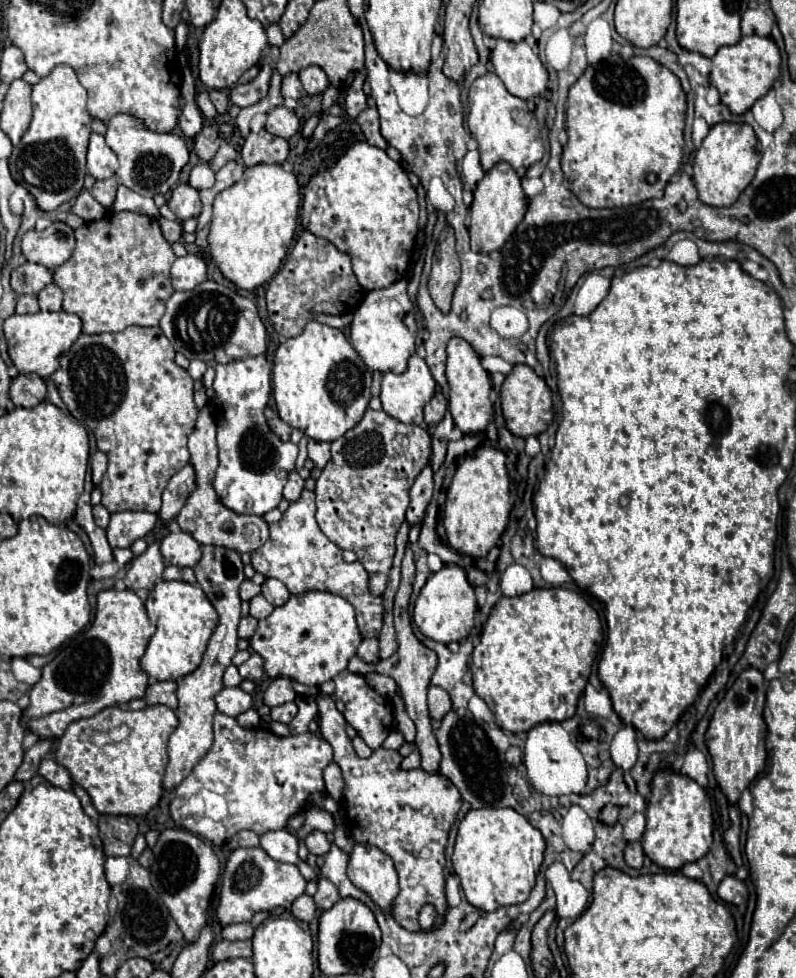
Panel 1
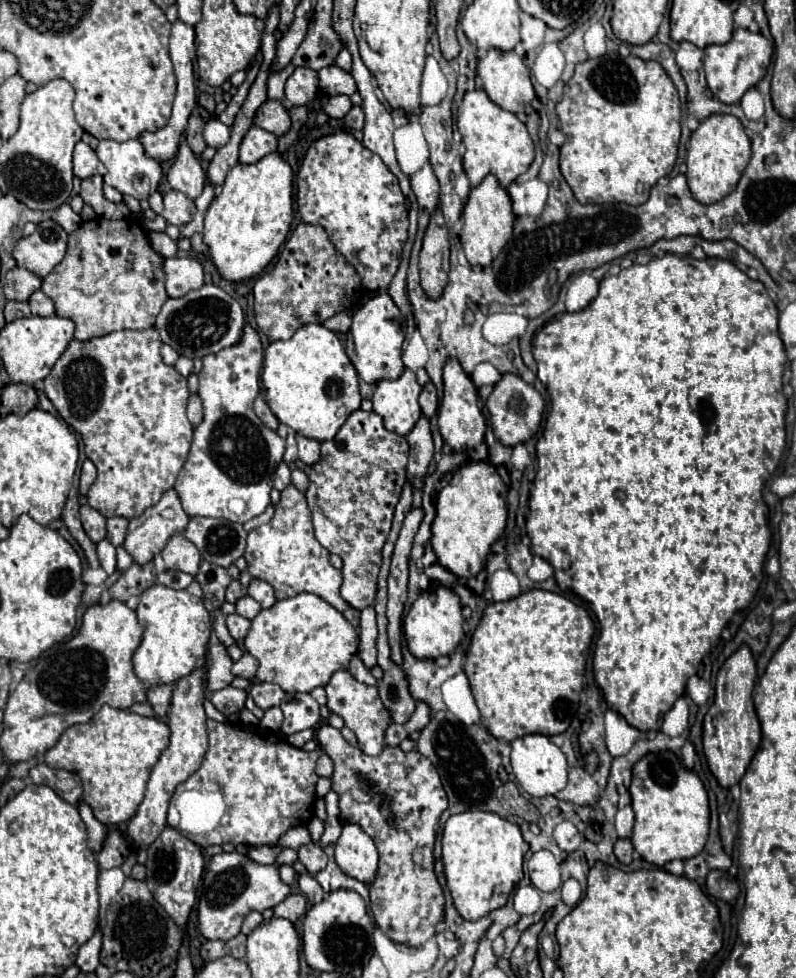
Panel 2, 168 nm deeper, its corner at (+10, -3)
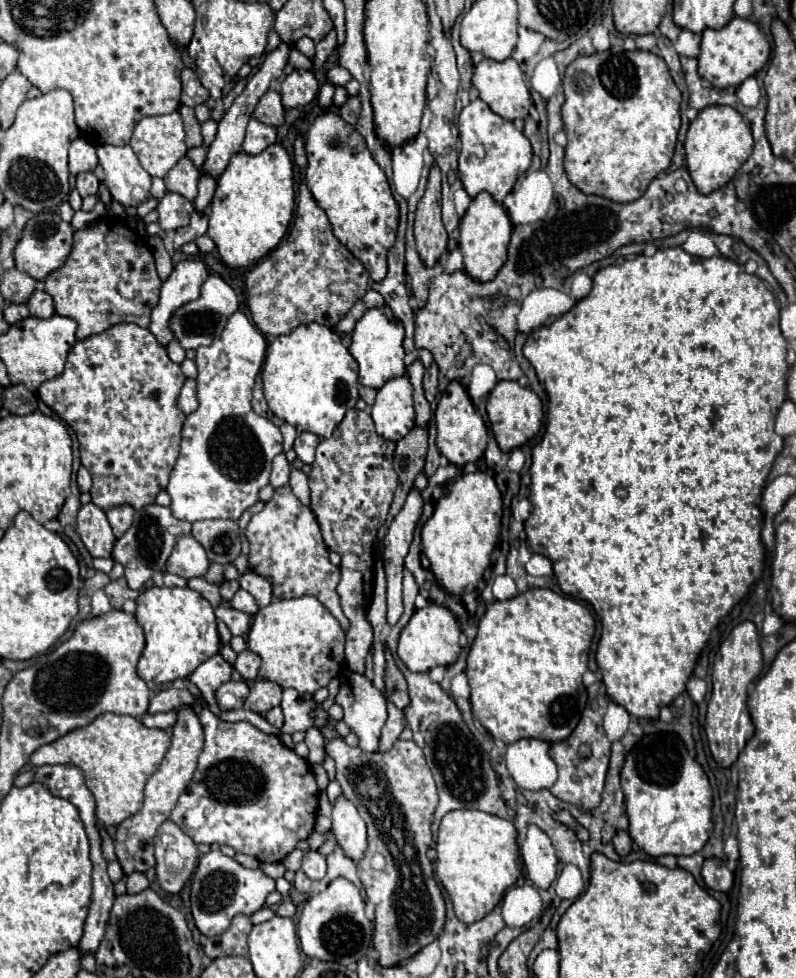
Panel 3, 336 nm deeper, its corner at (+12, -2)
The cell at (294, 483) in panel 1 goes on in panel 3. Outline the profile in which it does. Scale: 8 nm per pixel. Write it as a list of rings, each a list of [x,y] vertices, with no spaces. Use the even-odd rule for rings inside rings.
[[[278,454],[272,462],[272,474],[270,474],[270,484],[274,488],[280,488],[280,486],[286,486],[288,484],[288,478],[290,478],[290,464],[286,460],[284,454]]]

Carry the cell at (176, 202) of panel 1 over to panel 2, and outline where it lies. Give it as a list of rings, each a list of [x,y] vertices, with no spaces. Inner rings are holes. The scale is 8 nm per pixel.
[[[168,191],[164,193],[164,211],[162,211],[162,217],[172,223],[172,225],[186,225],[192,215],[194,215],[196,207],[194,207],[194,201],[180,193],[180,191]]]

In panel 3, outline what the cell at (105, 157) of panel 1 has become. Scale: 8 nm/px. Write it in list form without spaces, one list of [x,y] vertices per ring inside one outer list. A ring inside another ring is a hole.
[[[76,138],[70,144],[70,156],[68,156],[68,166],[72,174],[80,172],[90,172],[98,164],[96,148],[86,140],[86,138]]]

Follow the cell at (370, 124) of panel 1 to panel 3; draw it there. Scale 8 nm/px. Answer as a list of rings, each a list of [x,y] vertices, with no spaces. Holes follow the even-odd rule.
[[[348,96],[346,104],[340,106],[340,116],[348,122],[348,124],[356,124],[358,116],[360,116],[360,100],[358,96]]]

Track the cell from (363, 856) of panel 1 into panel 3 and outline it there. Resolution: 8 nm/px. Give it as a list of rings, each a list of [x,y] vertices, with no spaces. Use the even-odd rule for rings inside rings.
[[[340,794],[334,802],[332,812],[332,832],[336,834],[338,846],[344,848],[344,852],[352,860],[360,860],[366,852],[366,822],[360,818],[356,806]]]

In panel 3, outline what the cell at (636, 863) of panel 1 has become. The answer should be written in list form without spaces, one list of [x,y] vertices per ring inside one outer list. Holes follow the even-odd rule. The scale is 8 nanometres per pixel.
[[[618,830],[612,842],[614,842],[614,848],[616,848],[616,852],[620,856],[626,856],[630,852],[630,848],[632,848],[632,838],[630,838],[630,834],[626,830]]]

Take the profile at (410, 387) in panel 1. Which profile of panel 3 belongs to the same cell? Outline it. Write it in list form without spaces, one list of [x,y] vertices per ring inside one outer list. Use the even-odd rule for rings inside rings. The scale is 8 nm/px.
[[[408,376],[388,380],[376,394],[376,402],[370,408],[376,432],[382,438],[398,442],[414,428],[412,384]]]

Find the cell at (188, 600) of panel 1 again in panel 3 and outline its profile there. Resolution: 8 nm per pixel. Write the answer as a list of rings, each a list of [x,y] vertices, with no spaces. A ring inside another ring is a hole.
[[[148,588],[136,598],[136,620],[144,628],[146,648],[138,662],[138,676],[146,682],[166,684],[188,678],[196,666],[212,658],[220,650],[220,634],[216,628],[214,608],[198,592],[190,588]]]

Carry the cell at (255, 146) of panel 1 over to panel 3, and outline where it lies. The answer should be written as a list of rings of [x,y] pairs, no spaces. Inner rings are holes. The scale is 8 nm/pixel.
[[[250,118],[242,150],[246,154],[260,154],[264,148],[268,148],[274,142],[276,142],[276,128],[268,126],[268,124],[262,124],[256,118]]]

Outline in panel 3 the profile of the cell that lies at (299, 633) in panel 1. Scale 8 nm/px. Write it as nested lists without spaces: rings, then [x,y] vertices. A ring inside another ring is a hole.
[[[300,596],[272,600],[260,608],[248,634],[248,648],[262,658],[260,678],[272,680],[282,688],[314,694],[344,668],[344,638],[338,620],[314,596]]]

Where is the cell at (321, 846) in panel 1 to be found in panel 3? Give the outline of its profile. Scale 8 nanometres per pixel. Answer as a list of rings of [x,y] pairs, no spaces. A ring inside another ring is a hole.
[[[316,850],[306,852],[302,858],[302,870],[310,880],[320,880],[326,876],[326,858]]]

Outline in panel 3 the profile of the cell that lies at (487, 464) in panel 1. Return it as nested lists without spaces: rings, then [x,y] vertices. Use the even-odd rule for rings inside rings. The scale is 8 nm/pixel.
[[[484,472],[462,474],[448,492],[438,500],[434,514],[422,526],[422,548],[430,560],[430,570],[436,574],[440,588],[452,596],[474,592],[490,564],[490,554],[500,534],[502,496],[492,476]]]

